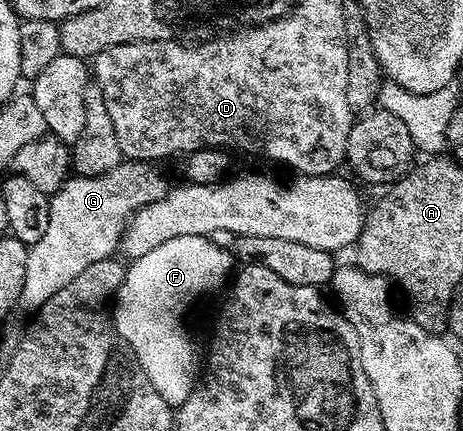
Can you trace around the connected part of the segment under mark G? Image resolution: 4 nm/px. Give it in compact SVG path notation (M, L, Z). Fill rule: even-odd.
M124 159L123 163L113 166L113 170L100 176L72 175L57 191L50 193L49 226L45 234L27 250L23 296L39 296L40 301L48 300L57 294L57 290L61 290L61 286L69 286L69 282L73 282L81 270L93 266L93 262L114 257L119 240L123 237L123 229L135 211L146 204L157 202L169 191L166 178L155 168L158 167L151 162Z

